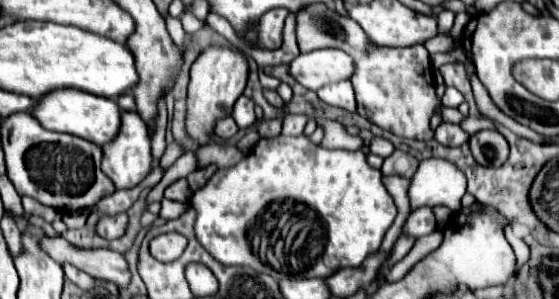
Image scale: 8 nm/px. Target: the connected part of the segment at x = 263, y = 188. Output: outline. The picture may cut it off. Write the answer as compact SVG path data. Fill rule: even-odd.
M305 135L301 137L271 137L271 139L259 139L259 143L253 147L253 151L239 161L235 167L231 169L219 169L203 189L195 191L191 197L193 207L197 209L197 221L195 221L195 235L199 239L199 243L223 265L249 265L253 267L257 273L269 273L273 275L277 281L279 279L287 279L287 277L297 277L297 279L311 279L311 277L329 277L333 275L337 269L343 267L359 267L363 263L363 259L377 251L381 245L381 239L385 235L385 231L391 227L397 209L395 203L391 199L391 195L387 193L387 189L381 183L381 171L369 167L367 163L367 155L357 149L357 151L347 151L347 149L325 149L313 141L309 141Z

